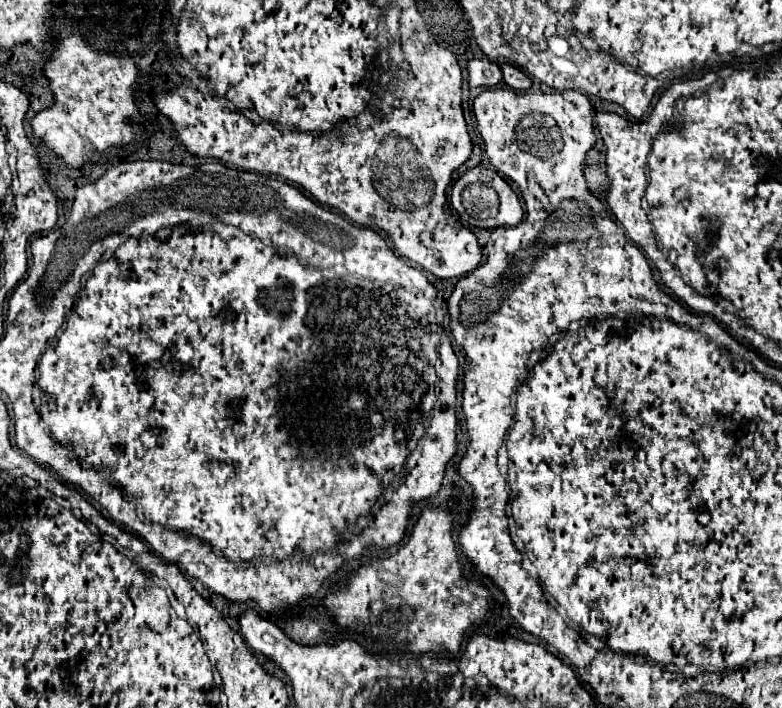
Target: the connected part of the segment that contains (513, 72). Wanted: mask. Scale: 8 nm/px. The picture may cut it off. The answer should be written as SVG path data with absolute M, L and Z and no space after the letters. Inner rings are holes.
M503 63L501 69L503 69L503 81L505 81L511 89L515 89L515 91L527 91L527 89L533 85L531 79L529 79L529 75L523 73L521 69L517 69L515 65Z

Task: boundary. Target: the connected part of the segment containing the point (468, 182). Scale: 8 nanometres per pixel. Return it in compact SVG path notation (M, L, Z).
M475 167L469 169L455 185L451 191L451 203L453 209L457 211L459 219L471 227L481 227L481 229L493 229L501 225L517 225L523 219L523 207L519 203L519 197L515 191L507 185L503 177L499 177L495 171L485 169L485 167Z

